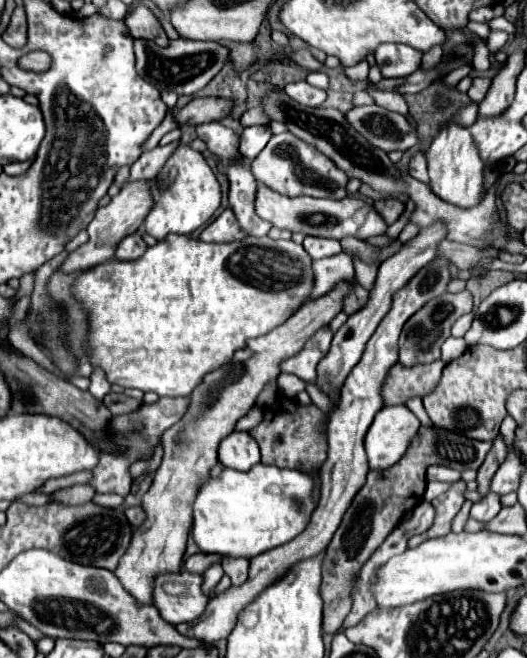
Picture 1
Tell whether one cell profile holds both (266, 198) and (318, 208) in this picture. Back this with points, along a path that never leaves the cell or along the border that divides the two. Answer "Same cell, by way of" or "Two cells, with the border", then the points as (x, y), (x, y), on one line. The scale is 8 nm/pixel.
Same cell, by way of (292, 208)

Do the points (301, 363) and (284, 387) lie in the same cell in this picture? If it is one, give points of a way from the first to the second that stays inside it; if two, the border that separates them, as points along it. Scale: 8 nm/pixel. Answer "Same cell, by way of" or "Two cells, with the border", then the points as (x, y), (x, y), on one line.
Two cells, with the border (280, 373), (288, 373), (297, 376), (299, 377), (299, 379), (306, 381), (306, 383)

